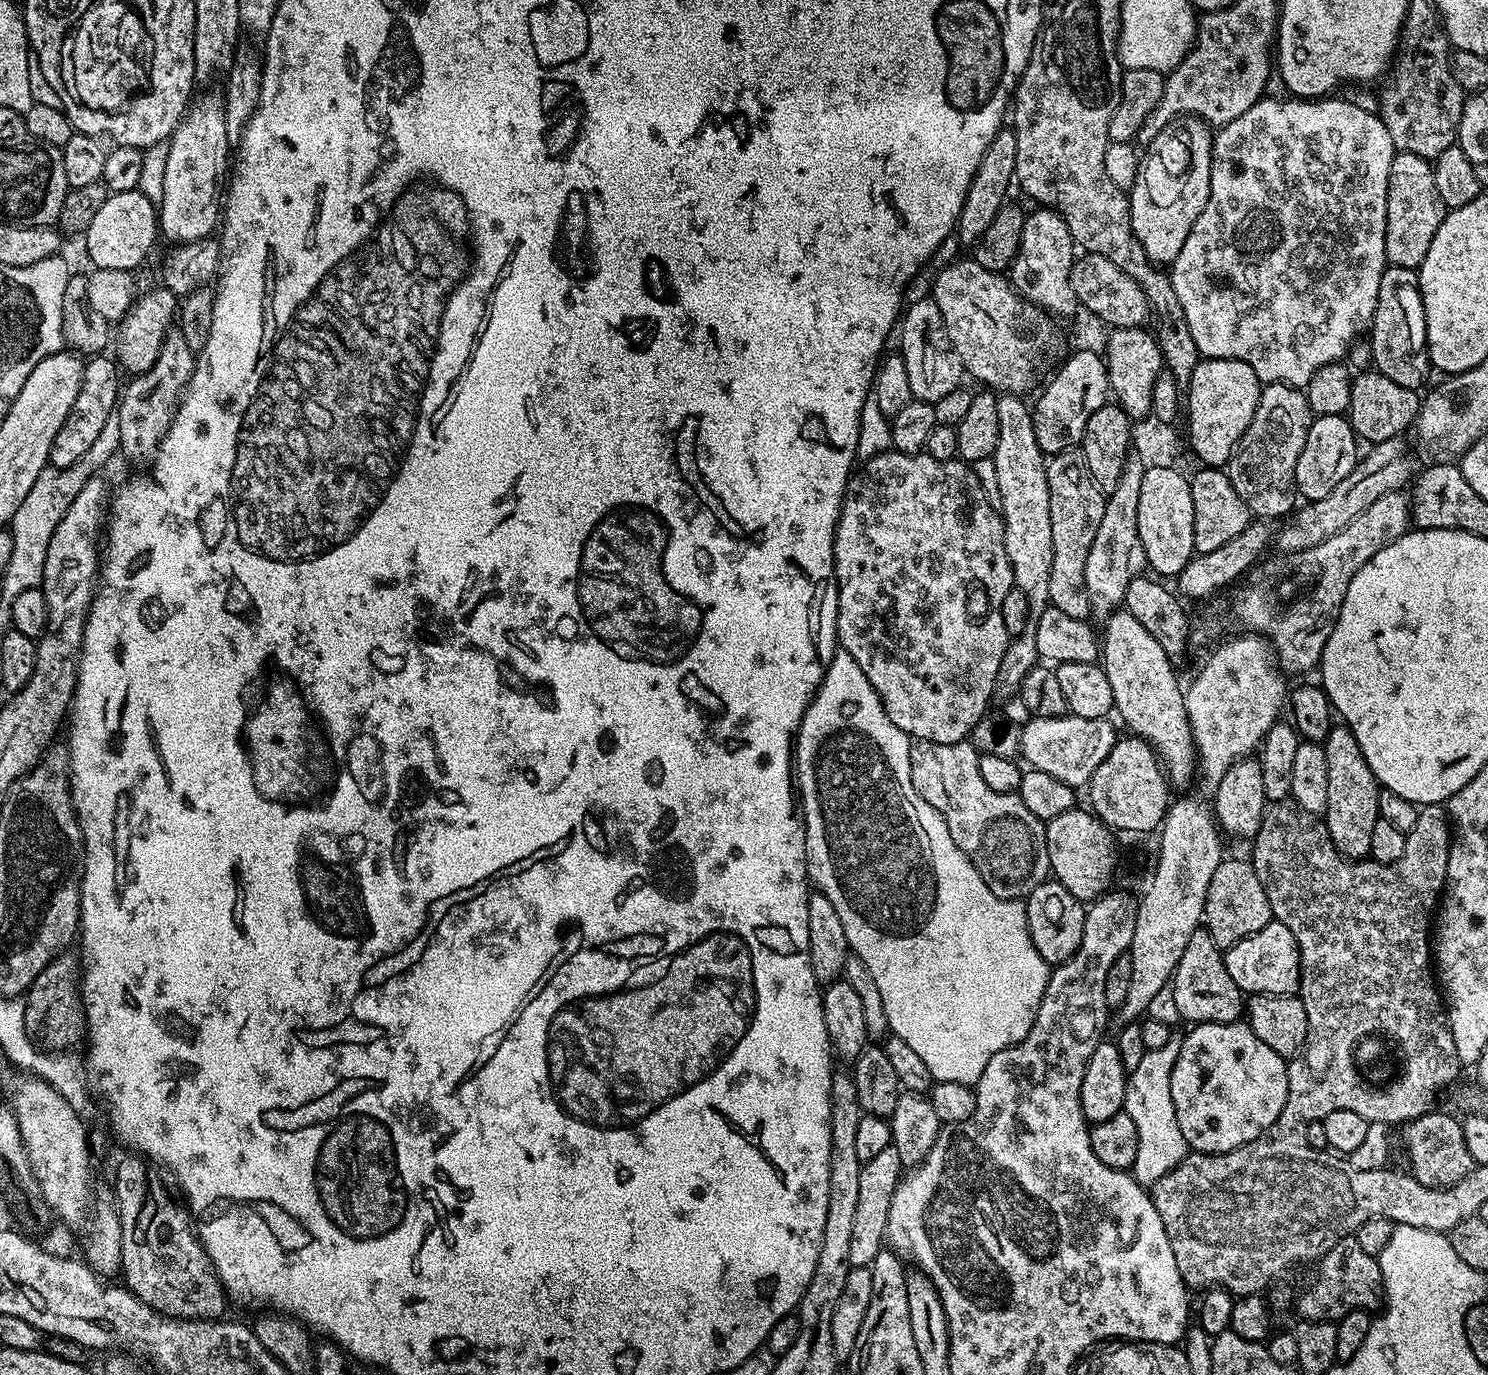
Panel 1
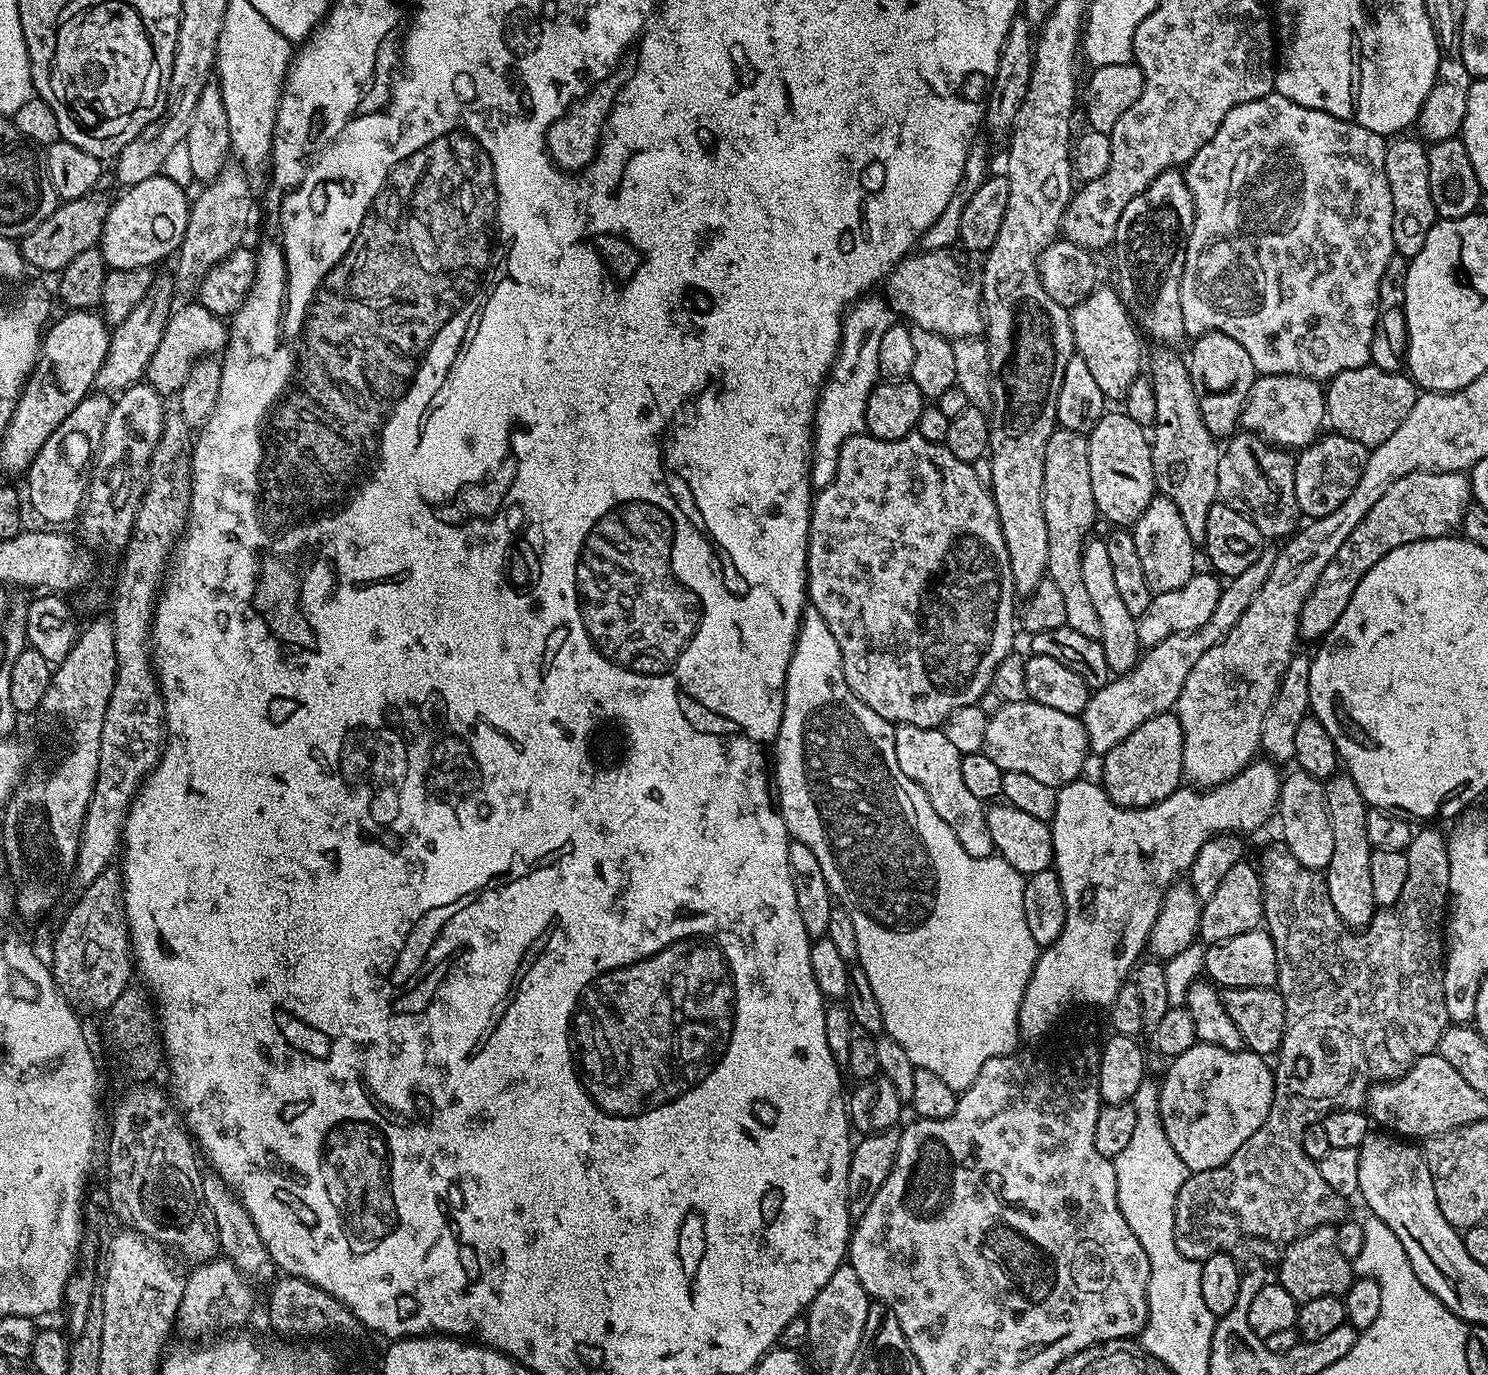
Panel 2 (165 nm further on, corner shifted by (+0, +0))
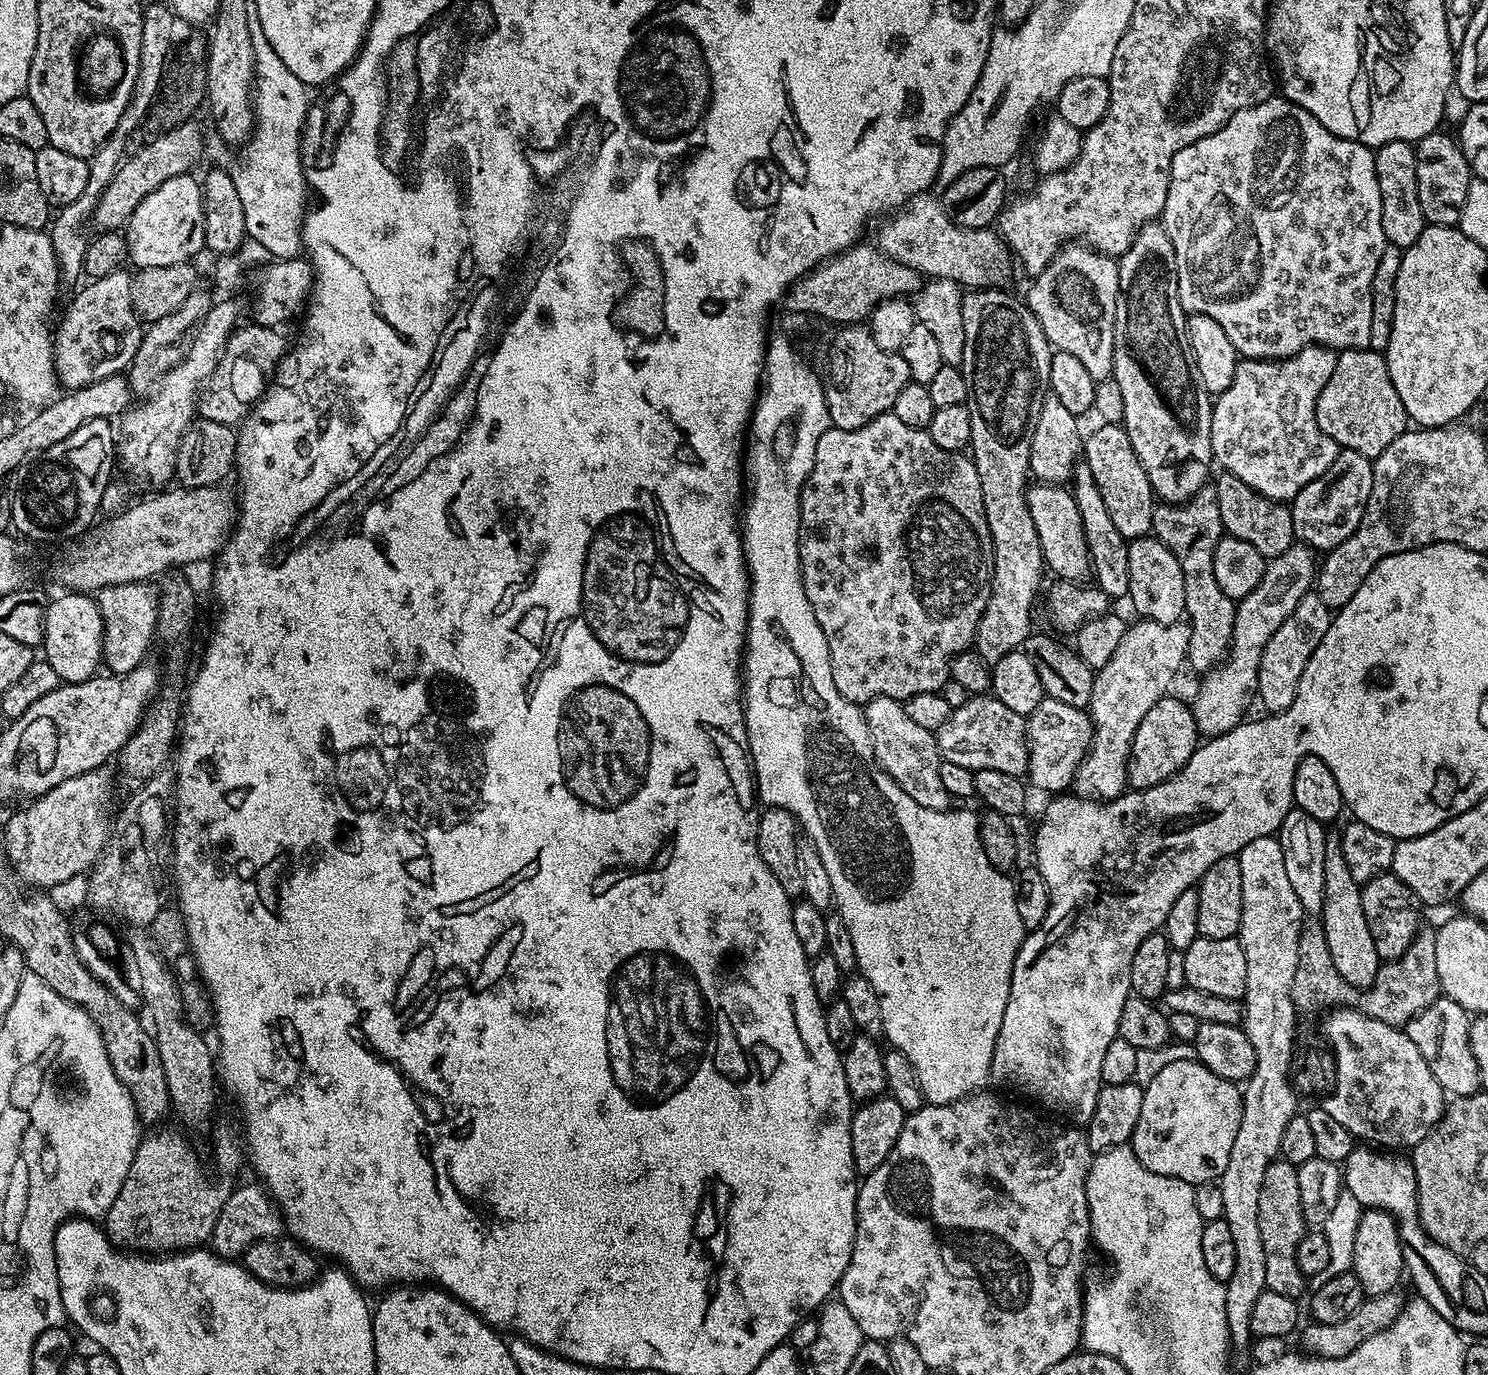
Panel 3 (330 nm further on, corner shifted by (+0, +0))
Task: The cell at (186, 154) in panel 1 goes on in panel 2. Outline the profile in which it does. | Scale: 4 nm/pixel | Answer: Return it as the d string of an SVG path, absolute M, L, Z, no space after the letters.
M153 275L150 290L146 290L146 298L130 310L126 322L111 329L108 337L108 353L104 364L96 375L95 387L105 394L119 394L131 384L141 383L145 379L150 358L154 358L154 350L158 350L158 342L162 342L162 334L168 325L168 318L174 311L174 280L171 275Z

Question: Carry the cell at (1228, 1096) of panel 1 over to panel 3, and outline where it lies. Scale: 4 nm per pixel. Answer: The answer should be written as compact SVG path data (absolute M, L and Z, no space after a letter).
M1172 1060L1144 1084L1142 1115L1138 1117L1138 1126L1134 1126L1130 1141L1132 1153L1146 1170L1154 1170L1154 1174L1166 1174L1193 1186L1201 1186L1207 1180L1219 1181L1222 1170L1226 1170L1226 1162L1230 1162L1230 1149L1234 1147L1238 1126L1242 1126L1243 1101L1241 1089L1233 1081L1218 1078L1214 1070L1199 1060Z

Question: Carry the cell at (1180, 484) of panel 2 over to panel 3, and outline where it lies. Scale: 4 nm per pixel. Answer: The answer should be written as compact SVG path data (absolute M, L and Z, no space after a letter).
M1215 487L1198 490L1182 504L1157 503L1152 509L1152 532L1166 545L1182 566L1182 582L1186 582L1184 616L1190 631L1187 663L1197 674L1209 672L1224 661L1232 645L1237 601L1222 594L1218 578L1214 578L1214 550L1225 535L1222 514L1218 510Z

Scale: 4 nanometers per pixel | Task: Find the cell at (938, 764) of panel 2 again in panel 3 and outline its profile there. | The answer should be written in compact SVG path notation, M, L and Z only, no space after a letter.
M875 696L873 700L863 705L862 711L866 718L866 726L870 730L870 742L876 755L876 760L885 774L914 802L926 806L926 810L938 810L947 812L953 807L954 801L949 796L946 786L942 786L940 777L941 759L936 750L936 738L933 733L922 730L906 714L903 703L894 698Z

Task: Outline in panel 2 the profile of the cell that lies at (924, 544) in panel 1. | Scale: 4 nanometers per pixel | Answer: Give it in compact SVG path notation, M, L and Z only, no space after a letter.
M867 434L852 436L842 446L838 454L836 477L825 488L815 493L812 502L812 517L808 531L808 595L811 607L822 614L822 622L830 626L830 634L834 634L834 642L838 642L838 650L842 654L842 666L846 674L846 682L850 690L874 714L889 720L893 726L909 724L923 728L940 728L944 720L954 710L962 710L962 706L980 704L983 696L993 687L995 671L1004 658L1014 652L1012 639L1018 632L1018 608L1012 605L1016 596L1016 587L1012 585L1010 558L1006 554L1006 542L1002 534L1002 526L998 518L996 503L989 485L980 481L977 469L973 465L962 462L950 454L943 444L926 442L926 438L903 436L897 440L879 440Z

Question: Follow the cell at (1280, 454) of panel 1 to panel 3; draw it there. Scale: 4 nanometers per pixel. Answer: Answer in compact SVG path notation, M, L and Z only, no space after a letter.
M1221 471L1219 475L1214 480L1214 487L1218 494L1218 510L1222 514L1225 533L1234 538L1242 538L1242 542L1250 542L1250 546L1254 546L1254 550L1266 558L1280 556L1290 550L1296 540L1291 507L1287 503L1258 494L1246 486L1246 482L1234 478L1234 474Z

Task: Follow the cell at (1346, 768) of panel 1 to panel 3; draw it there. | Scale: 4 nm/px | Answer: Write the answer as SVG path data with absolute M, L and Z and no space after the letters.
M1332 830L1326 838L1326 894L1324 895L1324 910L1322 923L1326 934L1326 946L1330 946L1330 958L1334 962L1334 970L1342 974L1342 978L1350 986L1358 989L1370 988L1374 978L1378 974L1382 963L1378 950L1374 950L1374 938L1370 938L1370 926L1366 926L1366 914L1362 914L1362 885L1350 874L1350 866L1346 866L1346 858L1342 858L1342 846L1340 845L1340 832Z

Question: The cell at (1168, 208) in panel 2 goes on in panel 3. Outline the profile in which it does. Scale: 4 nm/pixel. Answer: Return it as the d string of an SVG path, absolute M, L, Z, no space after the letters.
M1163 223L1144 224L1134 242L1118 258L1118 294L1114 330L1114 366L1111 377L1122 390L1122 427L1150 478L1153 493L1163 503L1182 504L1209 483L1208 467L1213 467L1212 405L1213 397L1202 386L1196 359L1188 341L1188 316L1178 294L1176 255Z

